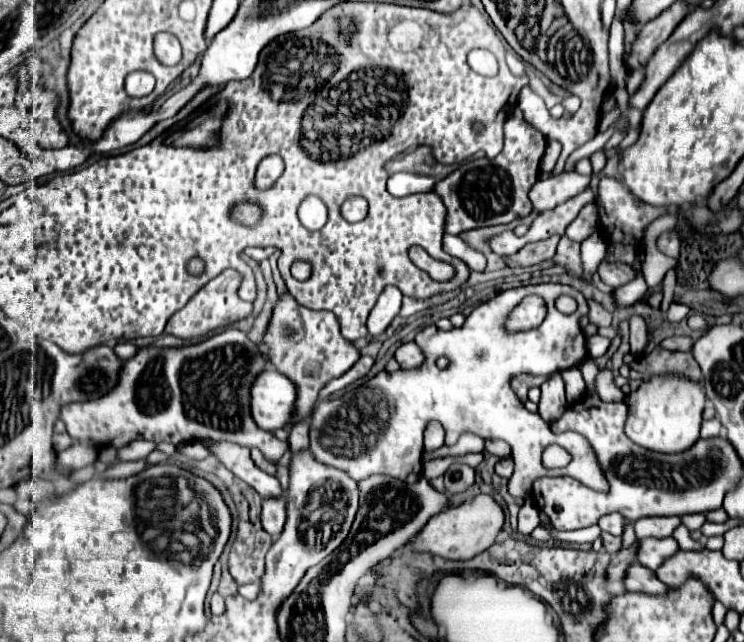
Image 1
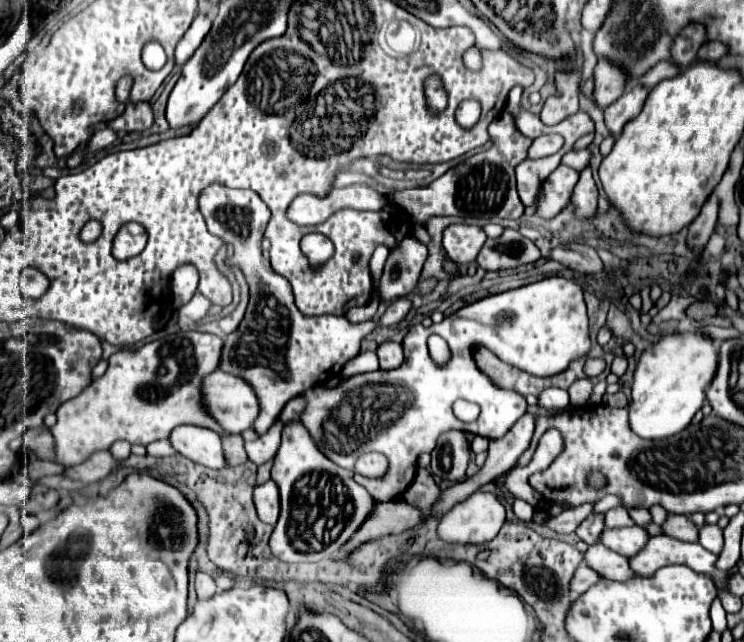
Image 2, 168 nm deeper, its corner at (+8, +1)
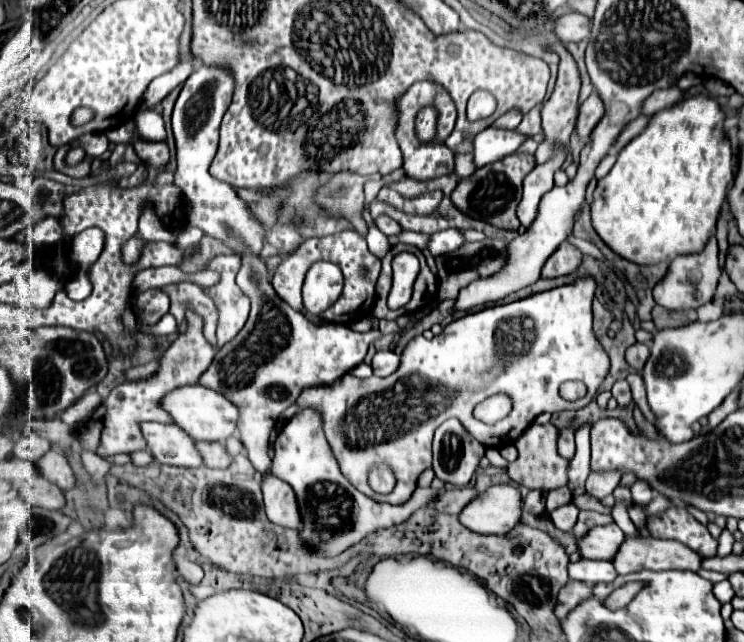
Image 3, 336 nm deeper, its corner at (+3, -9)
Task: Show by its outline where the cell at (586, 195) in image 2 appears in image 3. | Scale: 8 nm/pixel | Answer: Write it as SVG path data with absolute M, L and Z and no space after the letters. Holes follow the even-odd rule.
M639 116L639 118L635 118L633 122L629 122L623 130L621 130L621 134L617 136L617 140L615 140L615 144L613 144L613 148L611 148L611 152L613 154L617 154L631 138L635 138L645 126L647 126L647 122L649 122L649 118L647 116Z

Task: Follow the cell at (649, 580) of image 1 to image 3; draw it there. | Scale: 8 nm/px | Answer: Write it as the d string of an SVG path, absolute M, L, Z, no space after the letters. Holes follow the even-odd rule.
M581 558L579 562L573 562L569 566L569 576L573 580L581 580L589 586L595 586L599 582L613 582L617 578L617 570L611 562L607 560L585 560Z

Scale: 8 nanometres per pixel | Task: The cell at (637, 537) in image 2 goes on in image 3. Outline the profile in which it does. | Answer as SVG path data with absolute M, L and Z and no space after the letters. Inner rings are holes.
M607 524L607 526L597 526L591 530L591 534L583 536L577 540L579 552L583 558L593 558L593 560L611 560L619 552L619 546L625 542L625 534L619 530L619 526Z

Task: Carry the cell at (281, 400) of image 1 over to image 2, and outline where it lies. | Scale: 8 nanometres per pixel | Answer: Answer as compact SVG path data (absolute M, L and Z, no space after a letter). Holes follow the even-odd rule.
M212 372L202 382L202 406L224 432L240 434L252 428L258 416L258 398L248 382L228 372Z

